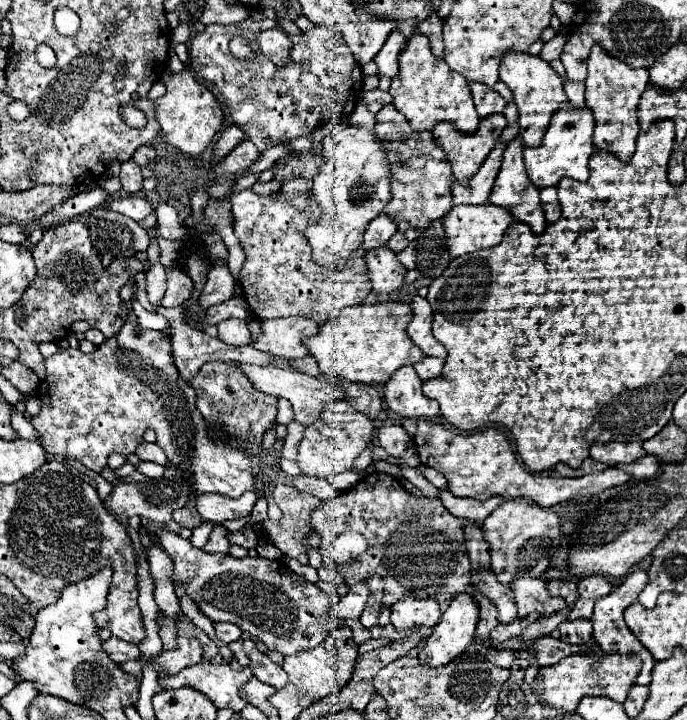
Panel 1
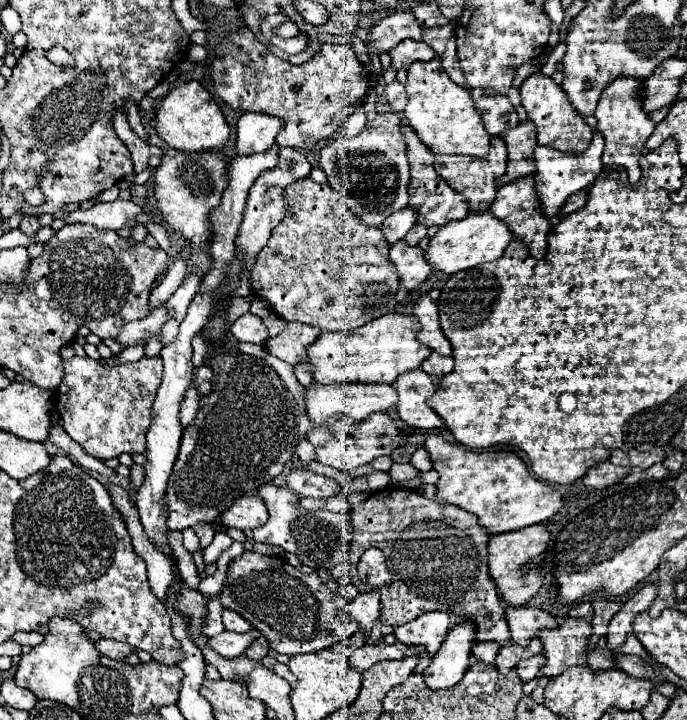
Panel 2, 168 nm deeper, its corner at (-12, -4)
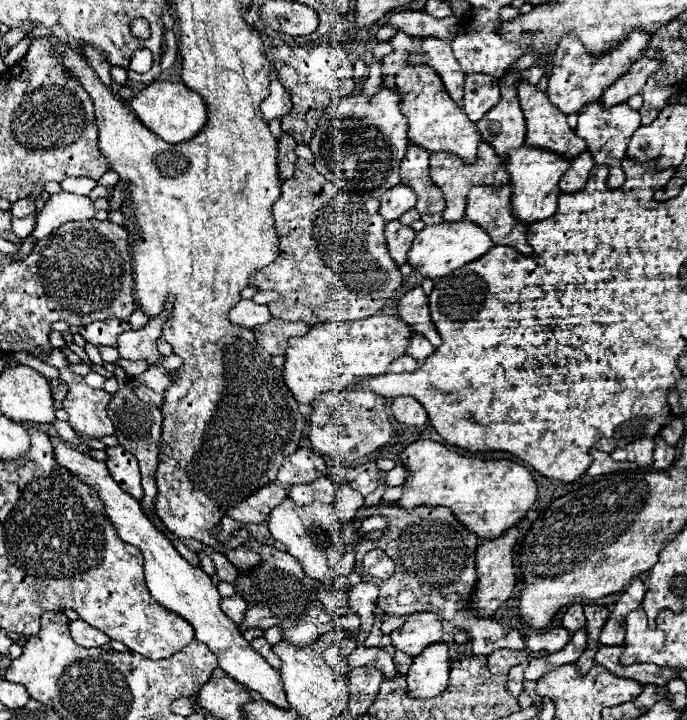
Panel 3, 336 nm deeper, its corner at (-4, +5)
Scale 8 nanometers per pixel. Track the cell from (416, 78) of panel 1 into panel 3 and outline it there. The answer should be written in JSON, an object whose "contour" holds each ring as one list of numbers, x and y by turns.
{"contour":[[409,64,402,67,402,71,396,75,396,89,400,93,400,111,408,119,408,139,410,143,416,143,432,153,446,151,452,155,462,157,464,161,474,161,478,143,480,143,480,131,476,123,468,119,462,107,454,103,454,99,448,95,442,79,438,77,432,67,420,64]]}

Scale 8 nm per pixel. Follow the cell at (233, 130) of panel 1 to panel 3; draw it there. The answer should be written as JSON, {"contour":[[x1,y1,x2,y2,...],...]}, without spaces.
{"contour":[[274,79,270,83,270,95,260,103,260,111,262,111,262,119,266,123,270,123,272,119,282,119,284,115,288,115,292,109,292,101,286,95,286,89,282,87,282,83,278,79]]}

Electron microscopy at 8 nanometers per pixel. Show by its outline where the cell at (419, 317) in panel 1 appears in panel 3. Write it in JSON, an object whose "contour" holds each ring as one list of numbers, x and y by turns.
{"contour":[[414,287,410,289,398,303,398,313,400,317,412,327,414,333,424,335,434,347,442,345,442,339,430,319,430,311,428,311,428,297,424,295,422,287]]}

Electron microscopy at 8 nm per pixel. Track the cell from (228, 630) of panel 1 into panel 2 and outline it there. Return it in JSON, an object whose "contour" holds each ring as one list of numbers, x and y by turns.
{"contour":[[224,608,224,612,222,612,222,622,224,622,224,628,230,632,248,632,252,628,252,624,248,624,248,620,240,618,238,612,232,612,228,608]]}

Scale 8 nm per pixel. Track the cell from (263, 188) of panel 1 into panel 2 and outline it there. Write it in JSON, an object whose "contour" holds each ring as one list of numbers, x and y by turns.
{"contour":[[280,148,280,158,278,158,278,164,260,174,256,178,256,182,252,184,250,192,248,192,248,200,246,200,246,210,244,210,244,220,242,220,242,226,238,230,238,238,236,238,236,248,242,248,246,250,246,258,244,258,244,272,240,276,240,286,236,288,236,296,248,296,250,294,250,280,248,280,248,274,256,262,256,254,264,248,264,244,268,242,270,238,270,232,276,224,280,224,280,220,284,218,284,212,288,210,286,206,286,200,284,200,284,192,288,188,288,184,296,182,298,178,306,178,310,176,310,162,306,160,306,156,294,148]]}

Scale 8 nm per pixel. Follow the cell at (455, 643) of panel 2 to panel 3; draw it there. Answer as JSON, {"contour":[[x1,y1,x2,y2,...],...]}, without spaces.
{"contour":[[432,643,432,647,426,647,420,655,414,657,410,671,406,675,408,679,408,691,414,697,436,697,440,691,444,691,448,679,450,679,450,655,448,655,448,643]]}

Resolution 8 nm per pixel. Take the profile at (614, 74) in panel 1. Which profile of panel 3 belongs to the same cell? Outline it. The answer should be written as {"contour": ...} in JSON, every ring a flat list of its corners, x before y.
{"contour":[[594,101,594,103,588,103,586,107,582,107,580,115,578,115,578,127,576,127,576,133,578,137,586,139,588,143,588,151,592,153,596,165,614,165,614,173,610,173,608,177,608,185,612,189,618,189,624,181,626,181,626,175,622,173,620,169,620,161,626,157,626,151,628,151,628,143,630,143,630,137,632,133,640,127,640,113,630,109,626,103,620,103,620,105,614,105,610,109,604,109,602,101]]}

